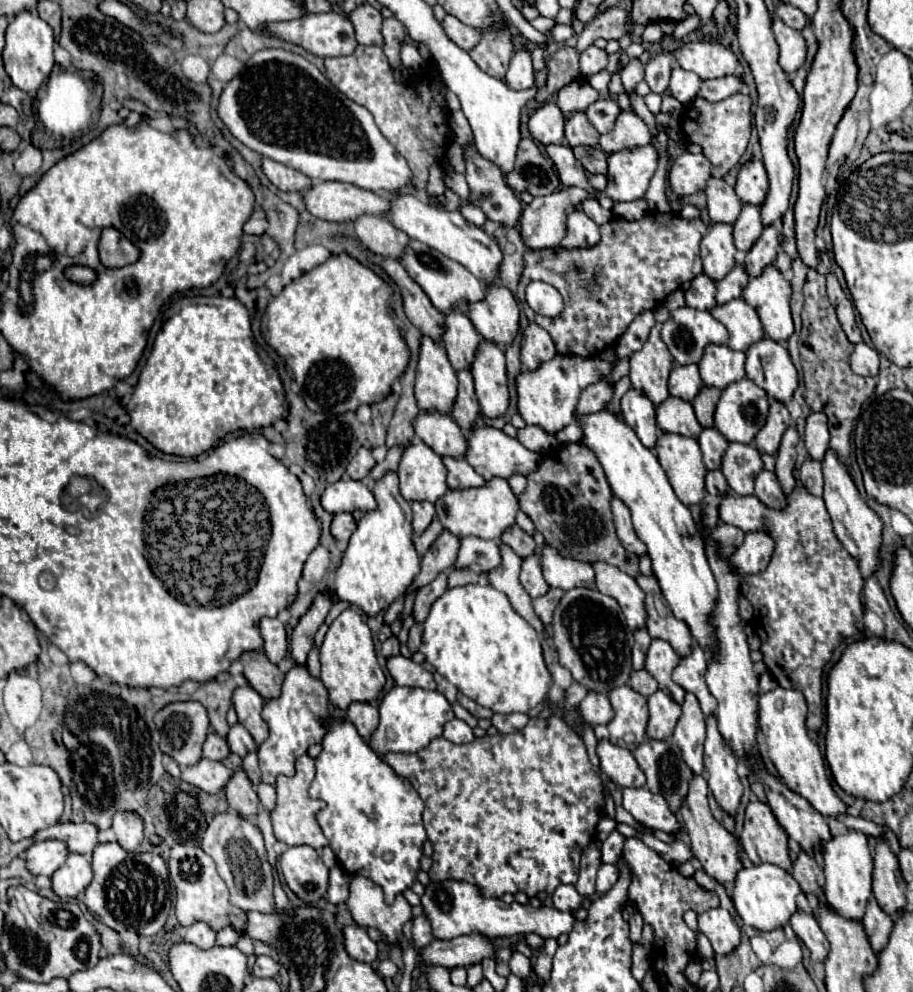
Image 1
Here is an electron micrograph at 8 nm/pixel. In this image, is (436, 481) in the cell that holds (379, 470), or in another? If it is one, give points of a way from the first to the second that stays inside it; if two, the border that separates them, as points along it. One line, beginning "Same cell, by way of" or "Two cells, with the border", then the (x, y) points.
Two cells, with the border (397, 472), (400, 461), (402, 460), (402, 455), (405, 454), (405, 450), (409, 447), (410, 443)

